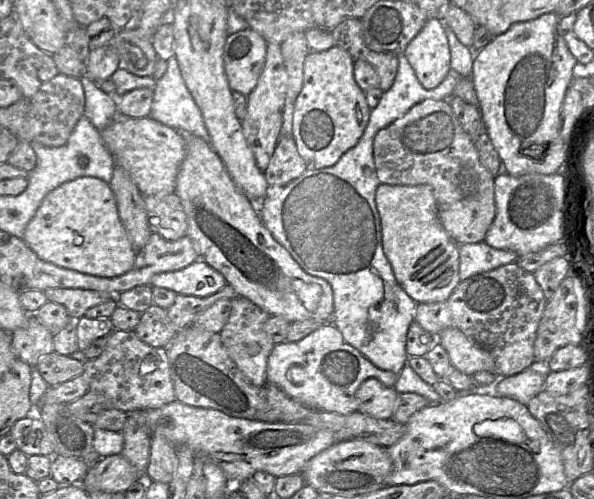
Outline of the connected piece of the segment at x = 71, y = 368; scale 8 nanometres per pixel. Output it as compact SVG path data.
M53 351L43 355L34 369L40 372L49 387L55 387L82 375L84 372L84 363L81 360Z

